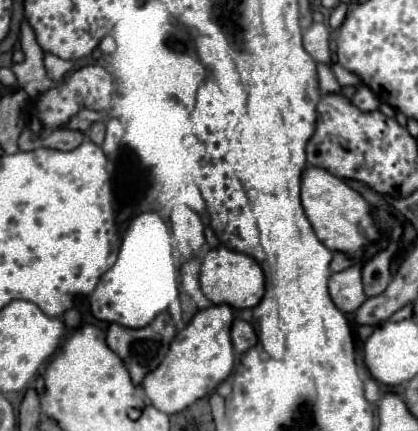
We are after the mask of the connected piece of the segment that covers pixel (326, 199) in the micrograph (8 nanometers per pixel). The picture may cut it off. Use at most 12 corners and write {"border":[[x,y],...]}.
{"border":[[325,168],[301,174],[315,236],[359,260],[377,240],[371,206]]}

